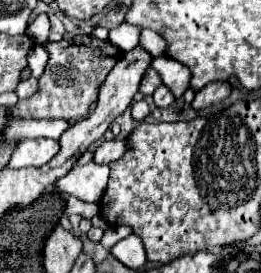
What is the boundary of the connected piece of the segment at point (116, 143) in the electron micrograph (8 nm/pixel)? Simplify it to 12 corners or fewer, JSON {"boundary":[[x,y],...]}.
{"boundary":[[128,139],[102,141],[94,153],[96,163],[120,159],[130,149]]}

